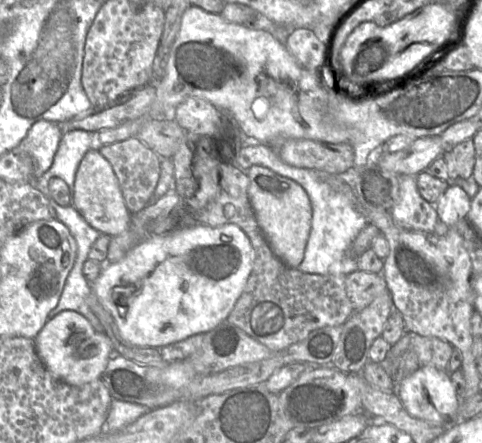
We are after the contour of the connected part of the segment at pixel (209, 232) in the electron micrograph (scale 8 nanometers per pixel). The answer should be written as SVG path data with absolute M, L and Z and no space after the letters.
M185 220L181 225L148 235L115 263L103 264L91 292L113 319L122 339L137 347L159 349L205 334L225 321L245 289L254 263L248 236L235 224L219 227Z

